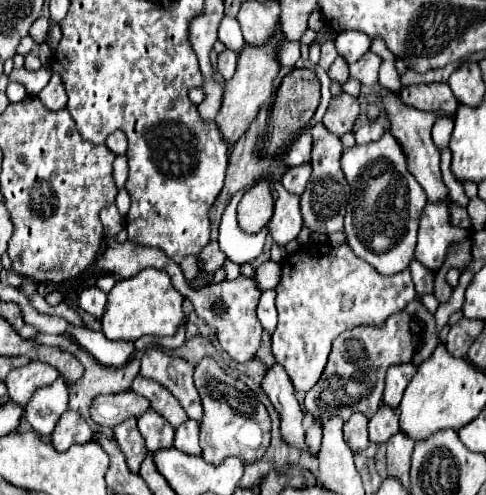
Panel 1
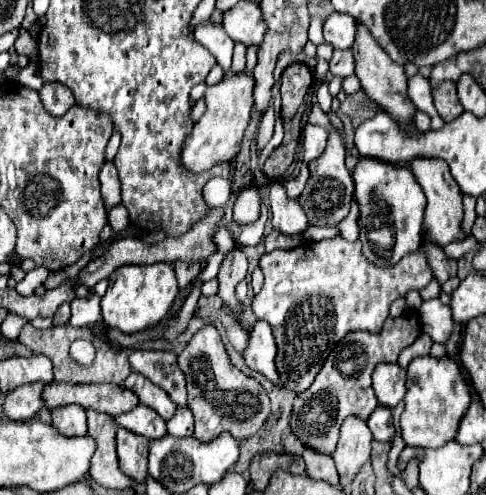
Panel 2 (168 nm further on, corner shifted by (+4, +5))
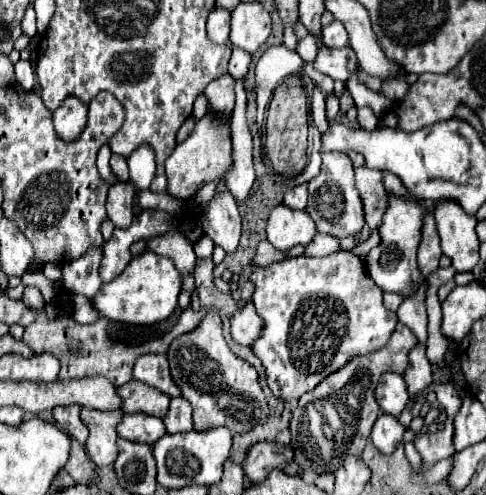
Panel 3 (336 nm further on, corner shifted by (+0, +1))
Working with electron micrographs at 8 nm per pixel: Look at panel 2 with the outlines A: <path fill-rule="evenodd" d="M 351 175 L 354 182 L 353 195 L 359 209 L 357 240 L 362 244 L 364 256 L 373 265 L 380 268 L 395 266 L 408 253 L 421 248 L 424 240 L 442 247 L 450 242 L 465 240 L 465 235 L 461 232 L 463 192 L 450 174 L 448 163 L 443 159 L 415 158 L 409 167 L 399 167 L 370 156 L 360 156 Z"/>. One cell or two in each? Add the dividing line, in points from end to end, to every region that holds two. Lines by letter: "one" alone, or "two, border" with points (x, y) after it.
A: two, border (409, 166), (415, 180), (421, 187), (426, 201), (422, 217), (422, 237), (424, 239)

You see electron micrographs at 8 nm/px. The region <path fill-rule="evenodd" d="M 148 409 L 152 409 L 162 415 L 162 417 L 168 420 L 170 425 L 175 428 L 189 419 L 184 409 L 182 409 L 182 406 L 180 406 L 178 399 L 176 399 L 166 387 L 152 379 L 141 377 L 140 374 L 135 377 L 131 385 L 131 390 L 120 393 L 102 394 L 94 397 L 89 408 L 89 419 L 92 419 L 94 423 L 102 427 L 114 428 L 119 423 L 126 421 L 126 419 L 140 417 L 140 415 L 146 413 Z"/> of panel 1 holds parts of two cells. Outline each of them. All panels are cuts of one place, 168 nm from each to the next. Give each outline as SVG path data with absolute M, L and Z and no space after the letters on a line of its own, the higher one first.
M139 374L131 385L131 391L141 395L141 397L146 397L150 409L162 415L172 427L177 428L189 419L178 399L157 381L146 379Z
M124 391L94 397L89 408L89 419L102 427L114 428L126 419L138 418L150 409L146 397Z

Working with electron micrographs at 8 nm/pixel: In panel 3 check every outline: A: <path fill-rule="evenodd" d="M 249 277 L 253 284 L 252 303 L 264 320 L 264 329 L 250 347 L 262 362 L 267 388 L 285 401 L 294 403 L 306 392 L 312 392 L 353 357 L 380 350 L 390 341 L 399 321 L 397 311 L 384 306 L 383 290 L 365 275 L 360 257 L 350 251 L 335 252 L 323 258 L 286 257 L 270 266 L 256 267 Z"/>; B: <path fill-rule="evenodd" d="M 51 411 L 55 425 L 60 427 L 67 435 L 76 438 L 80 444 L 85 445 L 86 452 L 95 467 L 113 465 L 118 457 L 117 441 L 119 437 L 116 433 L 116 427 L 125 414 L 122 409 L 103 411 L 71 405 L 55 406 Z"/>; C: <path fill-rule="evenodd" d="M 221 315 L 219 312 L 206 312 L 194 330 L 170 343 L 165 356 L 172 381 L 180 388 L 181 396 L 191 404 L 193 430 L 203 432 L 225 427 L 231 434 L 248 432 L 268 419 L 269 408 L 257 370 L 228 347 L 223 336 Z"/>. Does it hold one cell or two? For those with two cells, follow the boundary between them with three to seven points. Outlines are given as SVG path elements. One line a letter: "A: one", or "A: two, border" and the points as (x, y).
A: one
B: two, border (81, 407), (79, 414), (81, 422), (88, 430), (85, 444)
C: one

